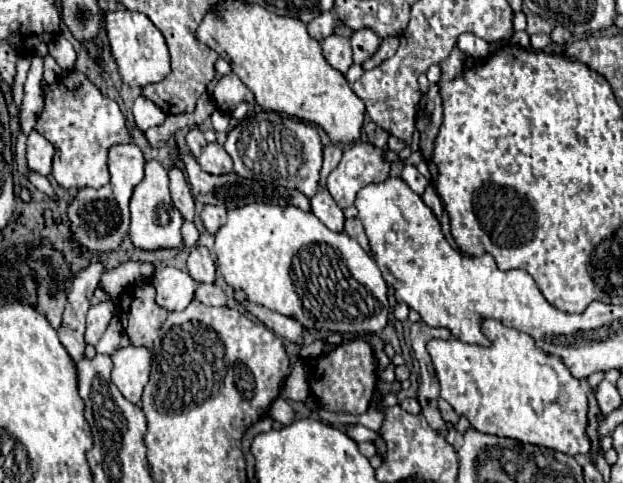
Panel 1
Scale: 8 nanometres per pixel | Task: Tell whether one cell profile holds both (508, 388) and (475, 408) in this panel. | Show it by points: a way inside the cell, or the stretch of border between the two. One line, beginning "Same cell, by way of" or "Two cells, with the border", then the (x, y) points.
Same cell, by way of (475, 420), (471, 414)

